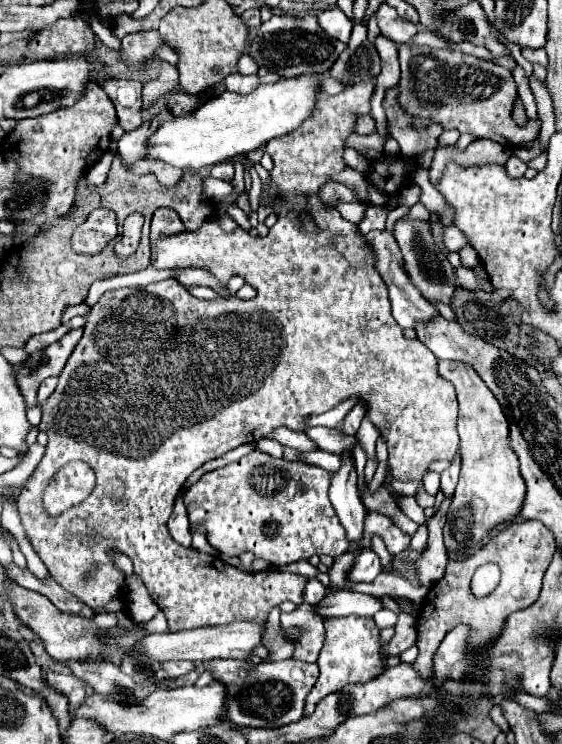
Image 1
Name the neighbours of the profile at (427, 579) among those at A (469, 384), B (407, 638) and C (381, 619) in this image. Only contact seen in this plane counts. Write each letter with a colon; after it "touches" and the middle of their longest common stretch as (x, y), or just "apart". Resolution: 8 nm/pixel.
A: touches (444, 524)
B: apart
C: apart

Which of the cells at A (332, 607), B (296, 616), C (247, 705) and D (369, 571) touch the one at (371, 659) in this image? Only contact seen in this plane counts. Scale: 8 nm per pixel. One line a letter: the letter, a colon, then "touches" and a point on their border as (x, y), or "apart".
A: touches (348, 615)
B: touches (324, 640)
C: touches (311, 687)
D: apart

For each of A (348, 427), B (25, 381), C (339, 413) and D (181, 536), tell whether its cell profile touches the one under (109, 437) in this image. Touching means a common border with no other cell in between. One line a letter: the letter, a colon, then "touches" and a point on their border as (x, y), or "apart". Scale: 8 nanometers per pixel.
A: touches (364, 405)
B: touches (71, 353)
C: touches (330, 409)
D: touches (168, 529)

